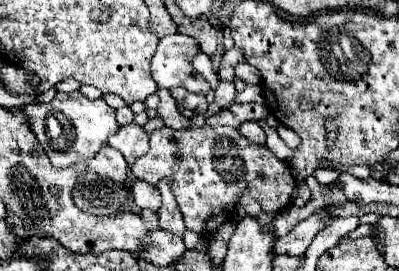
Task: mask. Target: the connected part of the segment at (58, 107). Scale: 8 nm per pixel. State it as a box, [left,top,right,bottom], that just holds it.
[23,91,119,167]

